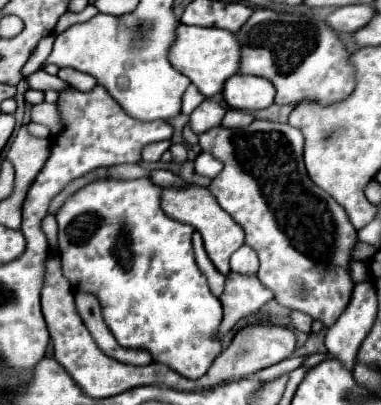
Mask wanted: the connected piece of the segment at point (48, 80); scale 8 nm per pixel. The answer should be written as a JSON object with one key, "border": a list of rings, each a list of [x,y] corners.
{"border":[[[35,71],[35,73],[31,73],[29,77],[27,77],[27,81],[29,81],[29,85],[31,85],[31,89],[39,89],[39,91],[49,91],[49,89],[53,89],[53,91],[65,91],[65,89],[69,89],[69,85],[65,83],[65,81],[61,81],[59,77],[53,77],[53,75],[49,75],[49,73],[45,73],[45,71]]]}

